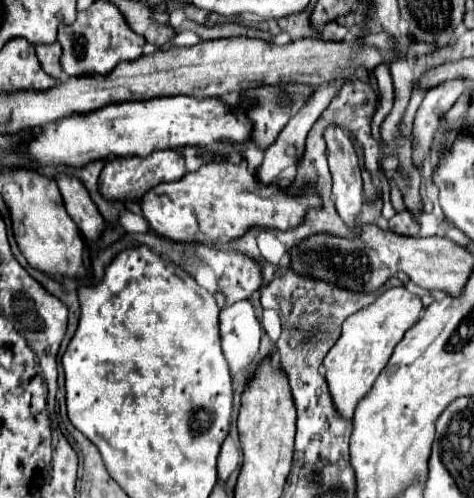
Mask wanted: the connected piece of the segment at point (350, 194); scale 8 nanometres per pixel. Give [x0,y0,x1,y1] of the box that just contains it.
[324,128,364,230]

